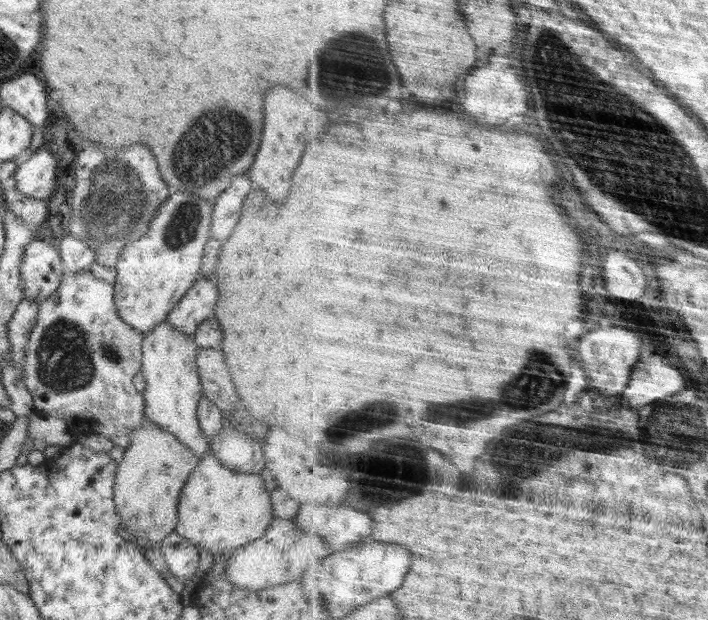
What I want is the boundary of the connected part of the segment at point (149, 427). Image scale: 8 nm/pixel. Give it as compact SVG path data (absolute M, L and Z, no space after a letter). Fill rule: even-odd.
M144 420L144 424L132 433L130 445L123 454L122 461L117 464L114 503L116 503L116 511L122 517L122 528L128 529L128 532L138 536L137 540L131 541L131 544L138 545L143 553L148 548L161 544L161 540L175 530L178 522L177 508L180 491L182 491L190 473L196 468L199 459L198 455L194 455L192 449L182 443L176 435L162 429L154 421Z

